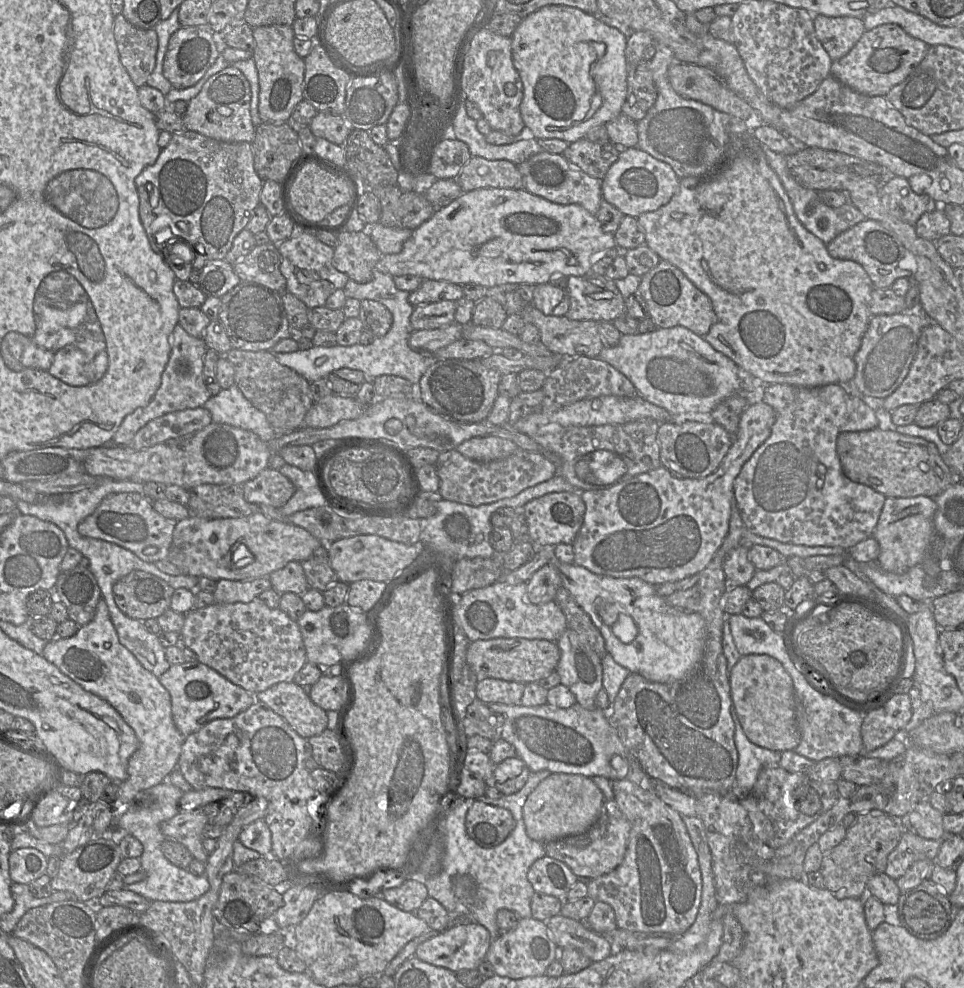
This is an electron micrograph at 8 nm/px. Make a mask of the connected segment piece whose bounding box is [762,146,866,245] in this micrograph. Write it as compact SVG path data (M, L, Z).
M767 146L762 147L769 166L777 174L789 196L797 219L810 233L819 238L824 244L827 245L839 234L866 219L865 216L849 201L838 208L832 208L821 203L818 198L818 191L802 187L795 181L788 170L786 156L772 151Z

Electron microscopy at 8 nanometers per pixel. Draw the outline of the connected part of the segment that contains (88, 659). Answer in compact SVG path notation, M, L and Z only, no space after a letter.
M101 597L95 616L88 624L80 626L78 632L70 638L48 641L42 656L55 665L63 674L79 684L84 690L91 692L109 702L122 716L125 722L134 730L138 747L131 755L127 766L127 778L120 784L120 795L112 803L113 827L118 826L118 820L129 809L135 796L163 781L169 781L169 774L177 767L185 736L180 733L172 717L171 697L159 678L146 670L136 657L119 641L115 627L111 621L107 603Z

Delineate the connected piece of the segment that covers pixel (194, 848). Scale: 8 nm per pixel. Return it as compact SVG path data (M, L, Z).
M200 807L192 811L179 812L161 824L161 831L166 839L173 839L183 844L195 859L206 863L209 855L202 841L203 831L207 824L208 817Z

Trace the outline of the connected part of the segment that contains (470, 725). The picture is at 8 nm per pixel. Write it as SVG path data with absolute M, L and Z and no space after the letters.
M478 698L467 707L463 727L468 738L478 735L494 741L499 738L502 726L503 716L492 712Z

